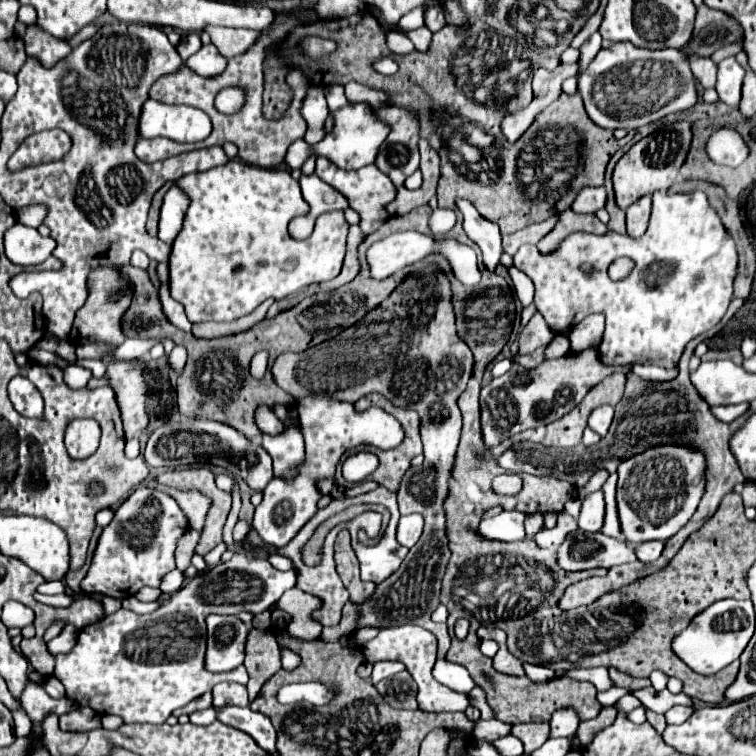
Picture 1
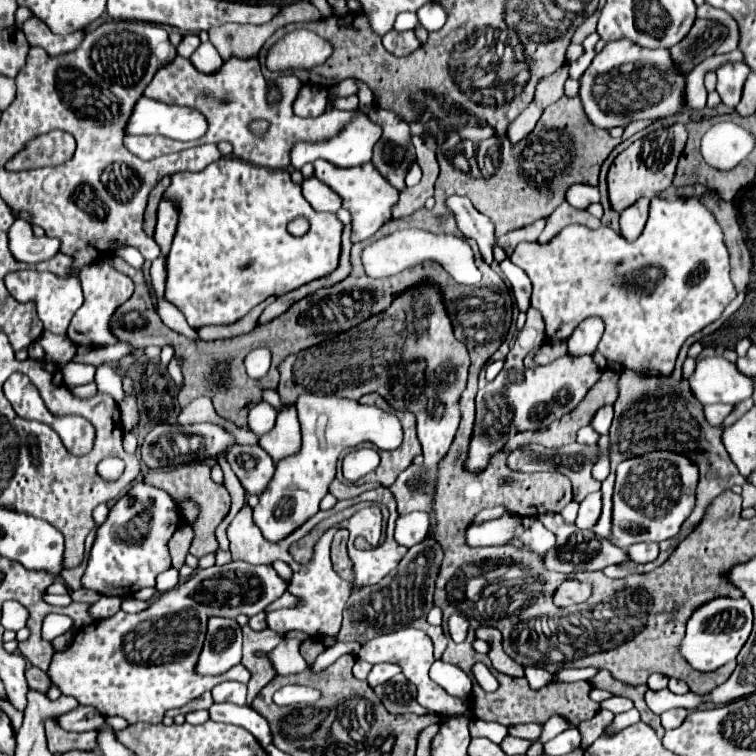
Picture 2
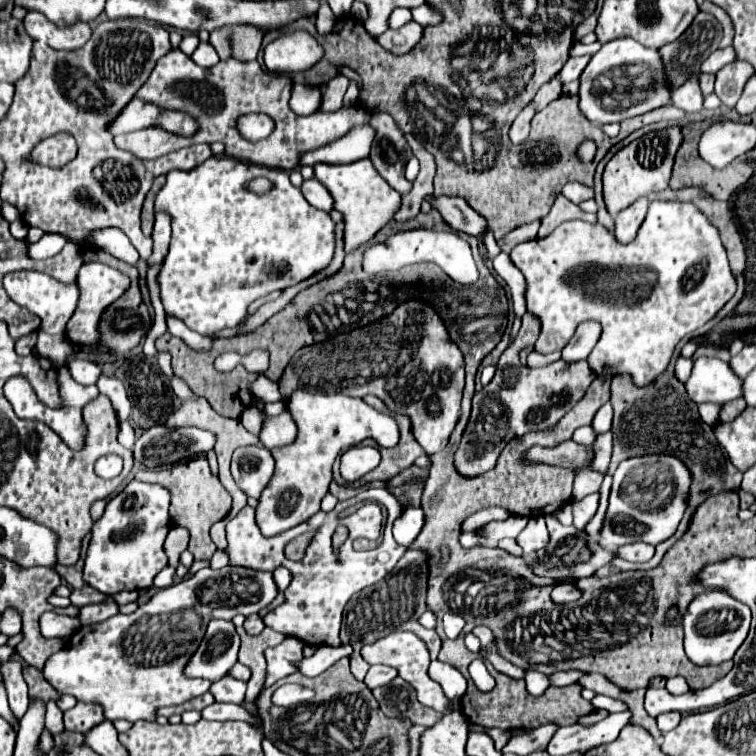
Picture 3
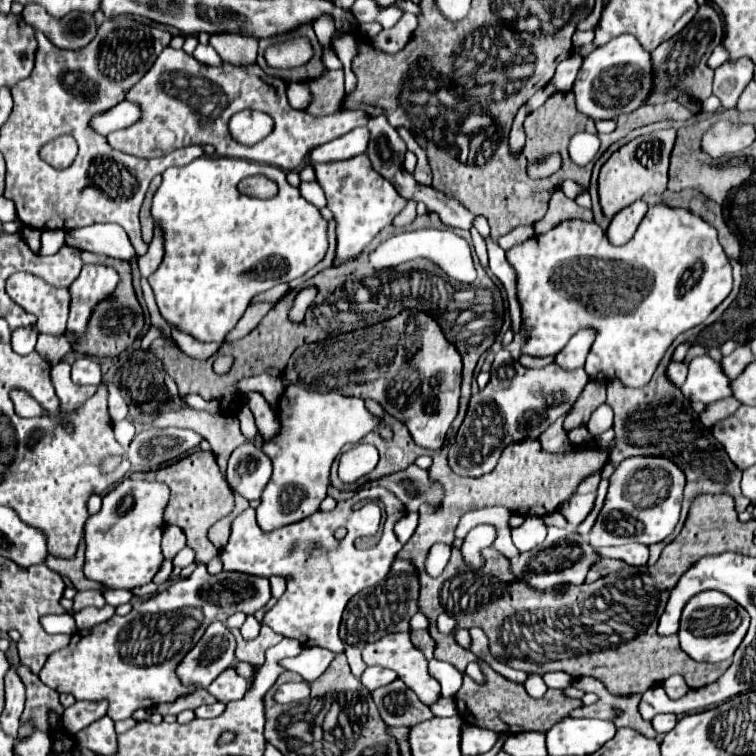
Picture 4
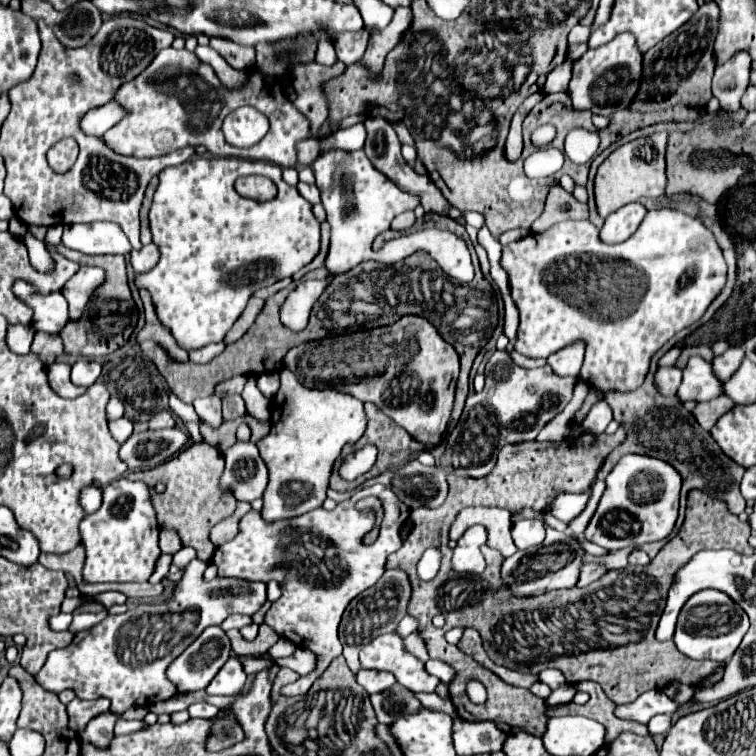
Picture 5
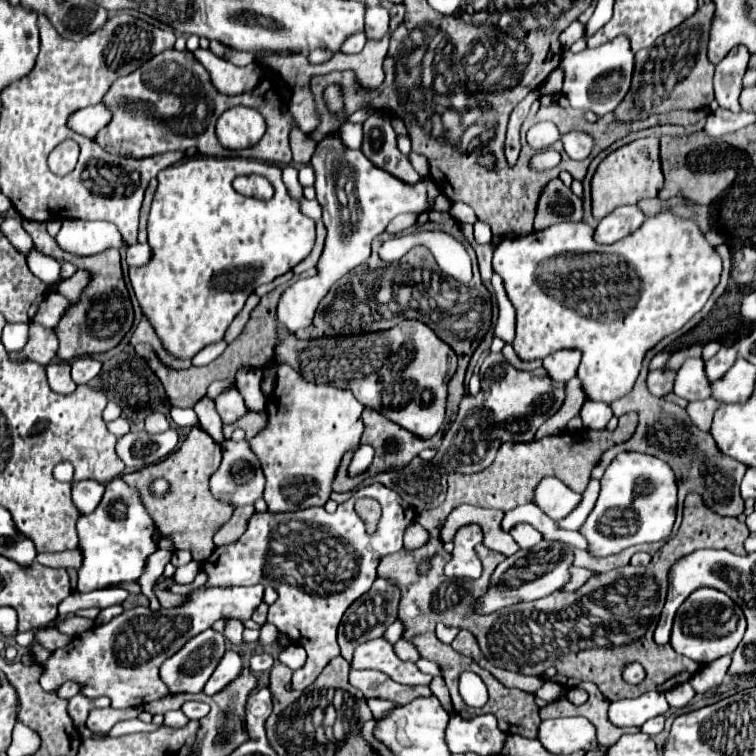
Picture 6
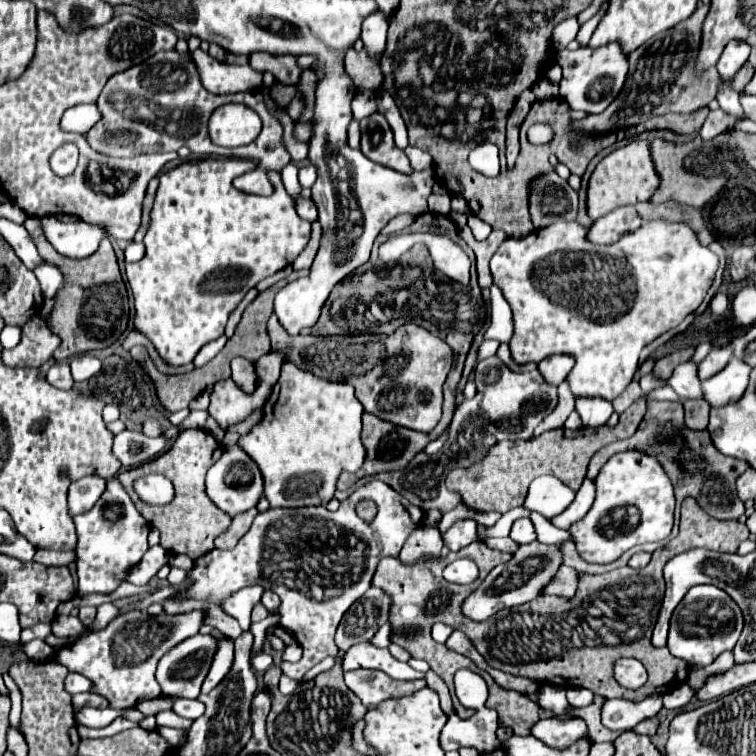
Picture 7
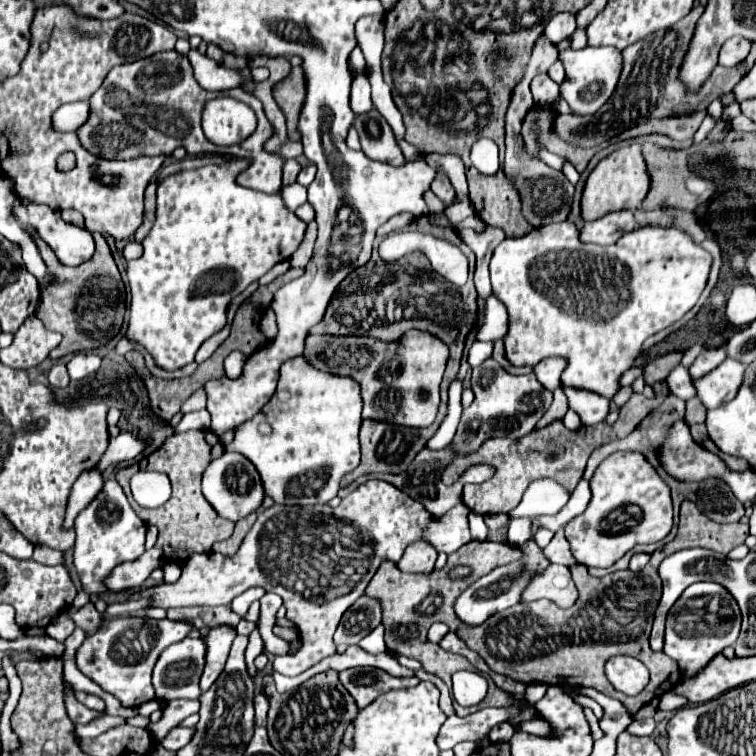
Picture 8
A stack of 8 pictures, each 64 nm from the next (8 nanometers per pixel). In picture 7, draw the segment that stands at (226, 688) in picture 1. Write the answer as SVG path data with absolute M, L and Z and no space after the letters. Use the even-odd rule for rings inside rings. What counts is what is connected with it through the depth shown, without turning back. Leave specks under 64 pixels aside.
M218 638L218 646L216 646L216 652L214 652L212 666L210 666L206 680L202 684L204 694L208 694L226 676L226 672L230 670L230 664L232 664L232 654L234 654L232 640L230 638Z

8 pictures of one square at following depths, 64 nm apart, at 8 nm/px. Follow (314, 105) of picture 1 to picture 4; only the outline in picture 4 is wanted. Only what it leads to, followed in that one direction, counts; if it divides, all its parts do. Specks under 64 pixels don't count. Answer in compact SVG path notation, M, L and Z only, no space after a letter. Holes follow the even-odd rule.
M288 84L288 100L290 100L290 104L294 106L294 108L298 108L298 110L304 110L306 106L308 106L308 102L310 102L310 92L308 92L308 88L304 86L304 84Z

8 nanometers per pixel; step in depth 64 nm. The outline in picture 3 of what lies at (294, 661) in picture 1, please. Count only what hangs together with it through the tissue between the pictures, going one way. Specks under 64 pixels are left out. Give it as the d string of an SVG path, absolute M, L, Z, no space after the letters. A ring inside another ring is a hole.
M284 638L282 644L268 648L264 652L266 656L266 682L264 688L272 686L276 680L280 680L282 676L288 676L292 672L296 672L296 668L292 666L294 660L302 660L302 640L294 640L294 638Z

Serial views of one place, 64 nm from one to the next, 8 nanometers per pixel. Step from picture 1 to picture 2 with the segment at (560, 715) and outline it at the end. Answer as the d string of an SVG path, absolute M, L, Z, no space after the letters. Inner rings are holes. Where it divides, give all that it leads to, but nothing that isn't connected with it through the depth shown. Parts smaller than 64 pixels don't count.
M556 718L556 720L548 720L546 724L544 724L544 728L542 728L542 734L540 734L540 738L538 738L538 742L548 742L550 738L554 738L554 736L558 736L560 732L564 732L566 728L570 728L570 724L566 722L566 720L562 720L562 718Z

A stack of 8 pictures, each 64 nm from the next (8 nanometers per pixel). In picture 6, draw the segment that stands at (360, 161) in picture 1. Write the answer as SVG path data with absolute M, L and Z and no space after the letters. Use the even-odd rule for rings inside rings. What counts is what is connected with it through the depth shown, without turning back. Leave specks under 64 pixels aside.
M346 122L342 126L342 140L348 148L360 148L362 144L362 126L354 122Z

